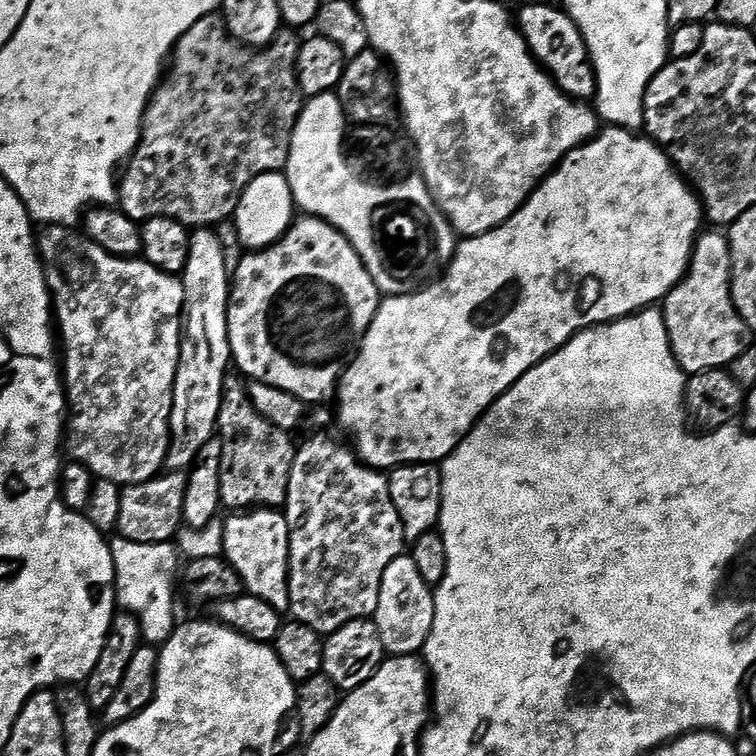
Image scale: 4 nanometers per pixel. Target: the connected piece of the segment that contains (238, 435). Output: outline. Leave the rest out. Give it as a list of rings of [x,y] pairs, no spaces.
[[[230,374],[224,379],[224,401],[220,407],[220,422],[218,425],[218,439],[222,446],[222,464],[220,466],[220,502],[225,509],[228,510],[251,510],[254,508],[275,508],[277,510],[283,509],[286,498],[288,497],[288,487],[290,486],[290,470],[292,463],[296,457],[297,445],[292,444],[293,437],[289,433],[278,430],[278,426],[270,426],[270,422],[266,422],[266,418],[262,418],[262,414],[258,414],[258,410],[254,410],[254,402],[250,402],[248,397],[247,387],[242,383],[240,385],[241,377],[236,374]]]

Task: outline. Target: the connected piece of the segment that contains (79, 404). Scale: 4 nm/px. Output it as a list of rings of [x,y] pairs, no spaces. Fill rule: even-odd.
[[[48,226],[39,233],[38,247],[40,260],[44,263],[44,276],[48,280],[48,290],[52,294],[54,320],[58,325],[58,340],[62,345],[62,375],[64,391],[68,397],[68,417],[66,420],[66,452],[71,459],[85,464],[93,477],[109,480],[121,486],[141,484],[161,475],[164,459],[168,453],[170,438],[170,414],[174,398],[174,382],[180,361],[180,341],[182,339],[182,313],[184,310],[184,281],[171,272],[163,272],[143,258],[115,256],[79,231],[70,228]]]

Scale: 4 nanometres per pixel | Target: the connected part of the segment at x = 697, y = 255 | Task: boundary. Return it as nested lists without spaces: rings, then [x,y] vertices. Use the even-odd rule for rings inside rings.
[[[708,231],[697,236],[696,245],[692,251],[692,261],[688,264],[688,272],[684,275],[684,279],[678,282],[678,286],[670,290],[668,297],[662,301],[668,341],[672,347],[672,353],[676,355],[678,366],[685,374],[705,372],[715,368],[727,369],[744,353],[746,347],[744,320],[736,312],[732,301],[732,259],[728,238],[723,231]]]

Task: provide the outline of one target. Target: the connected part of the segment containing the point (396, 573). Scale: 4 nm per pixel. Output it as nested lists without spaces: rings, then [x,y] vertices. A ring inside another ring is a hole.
[[[412,555],[394,558],[394,562],[386,566],[374,619],[378,626],[378,638],[382,638],[382,646],[388,656],[415,656],[423,653],[426,638],[430,638],[430,630],[434,626],[435,601],[433,589],[422,582],[422,574],[418,574],[418,566],[414,566]]]

